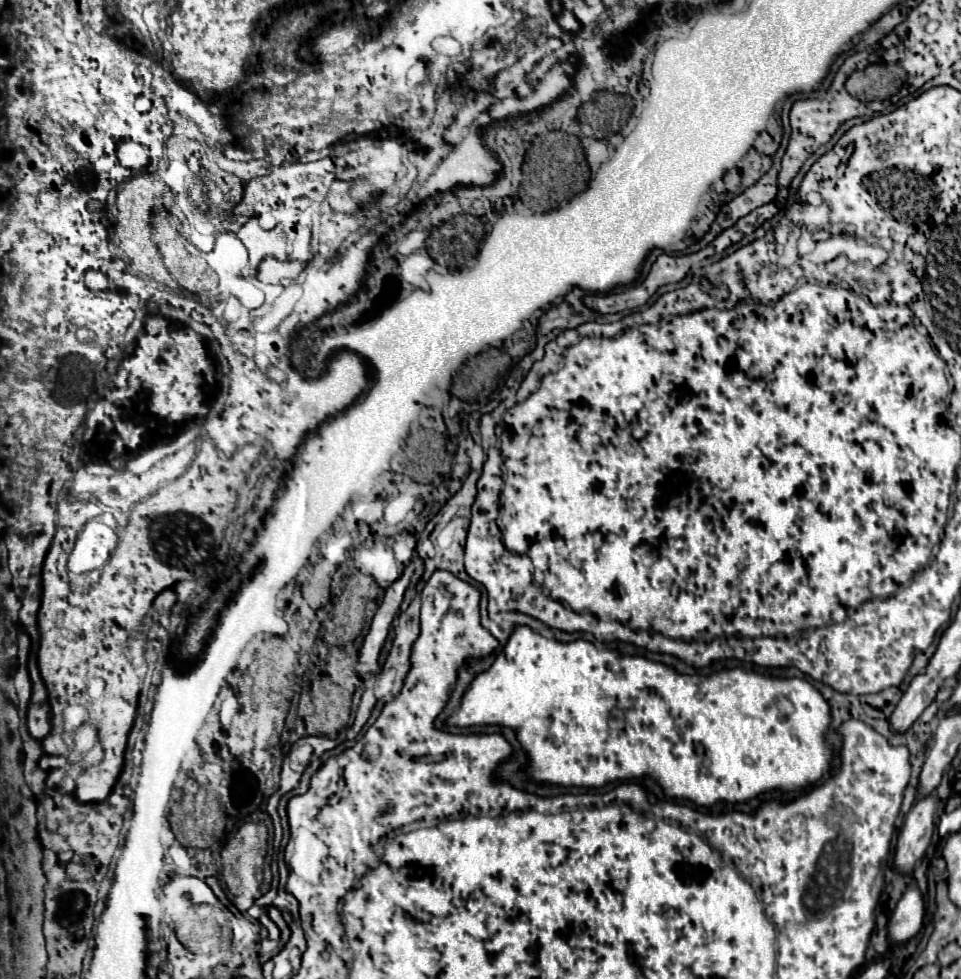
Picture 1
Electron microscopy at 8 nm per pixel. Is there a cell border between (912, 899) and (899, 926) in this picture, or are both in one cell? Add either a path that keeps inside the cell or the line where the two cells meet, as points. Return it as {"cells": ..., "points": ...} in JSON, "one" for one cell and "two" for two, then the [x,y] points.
{"cells":"one","points":[[912,918]]}

